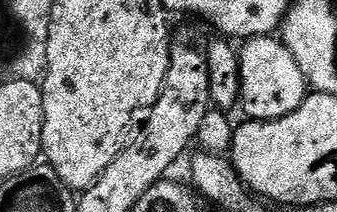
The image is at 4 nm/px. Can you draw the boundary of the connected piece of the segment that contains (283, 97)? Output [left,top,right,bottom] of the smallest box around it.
[239,36,310,122]

